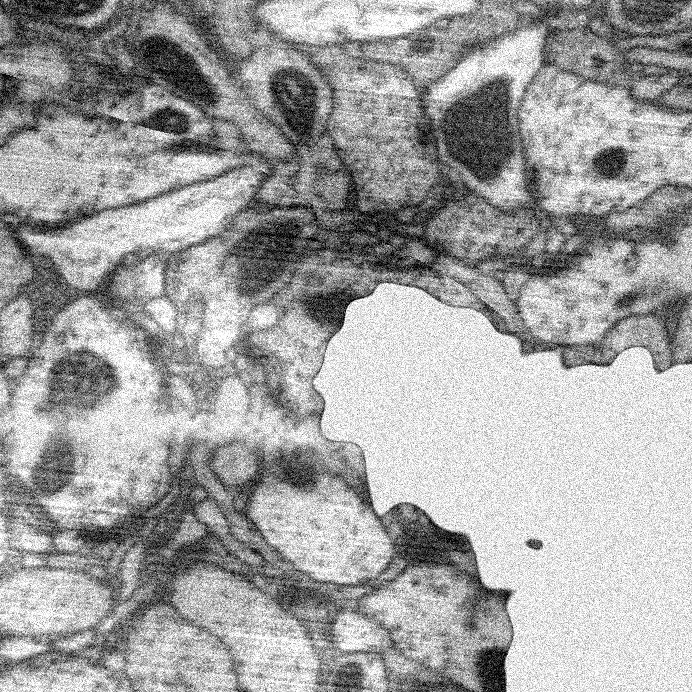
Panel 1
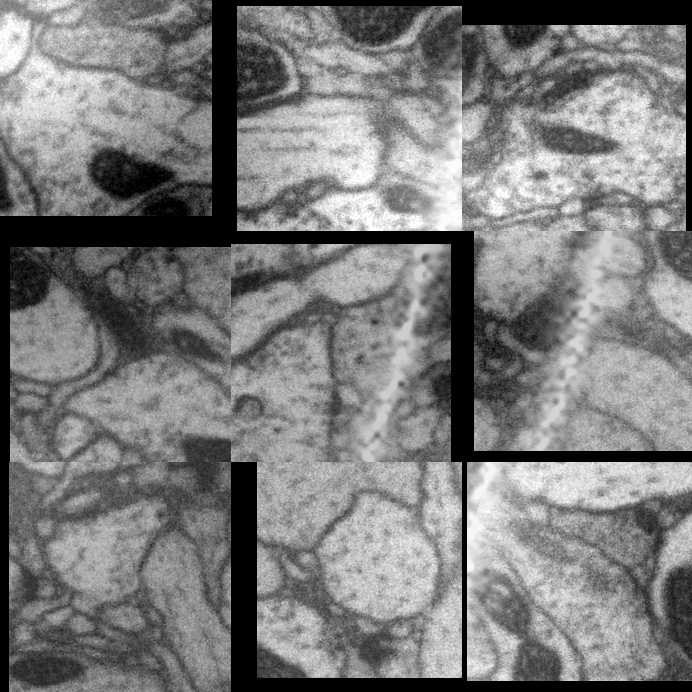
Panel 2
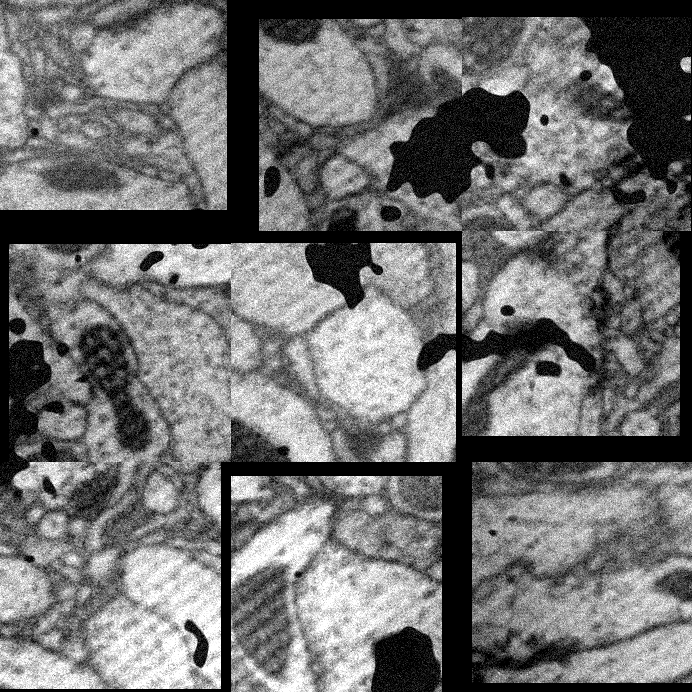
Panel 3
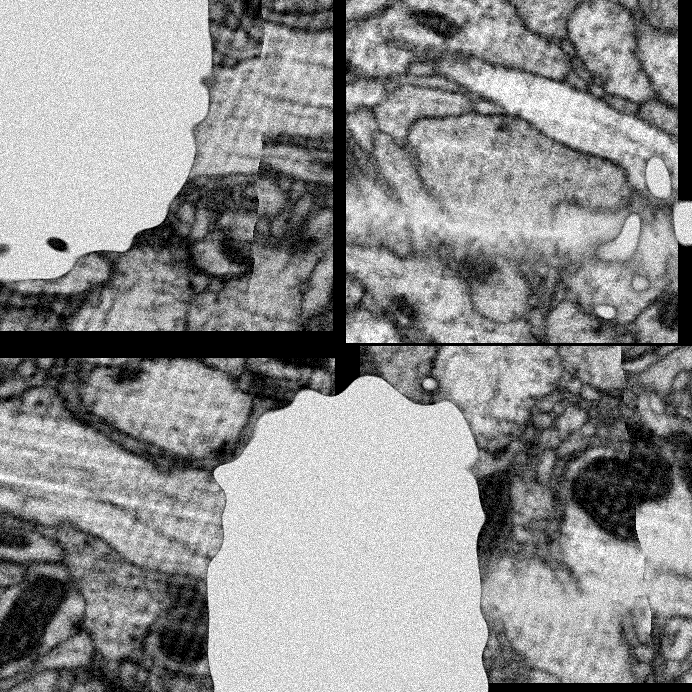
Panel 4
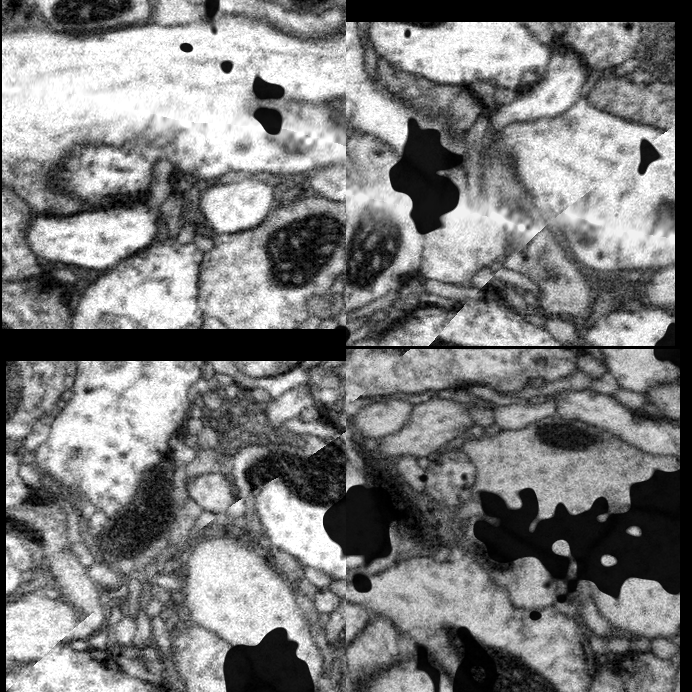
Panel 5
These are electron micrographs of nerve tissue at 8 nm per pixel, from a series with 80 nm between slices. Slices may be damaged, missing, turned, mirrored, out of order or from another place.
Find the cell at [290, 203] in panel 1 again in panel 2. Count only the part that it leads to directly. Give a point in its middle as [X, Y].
[473, 658]

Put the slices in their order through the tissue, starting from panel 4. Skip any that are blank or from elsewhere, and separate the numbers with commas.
4, 5, 2, 3, 1

